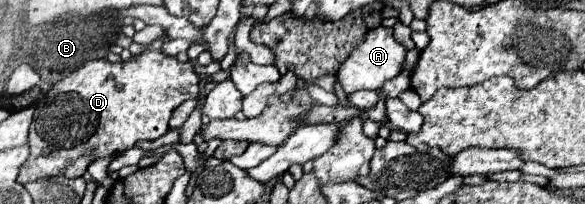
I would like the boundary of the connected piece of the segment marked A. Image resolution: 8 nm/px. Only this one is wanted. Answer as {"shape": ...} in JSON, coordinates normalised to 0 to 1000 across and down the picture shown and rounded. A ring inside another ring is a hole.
{"shape":[[[648,127],[641,147],[631,147],[624,196],[597,265],[597,284],[583,314],[576,382],[593,461],[603,461],[610,441],[644,441],[655,422],[655,402],[675,382],[685,353],[692,265],[696,245],[672,186],[672,147]]]}

